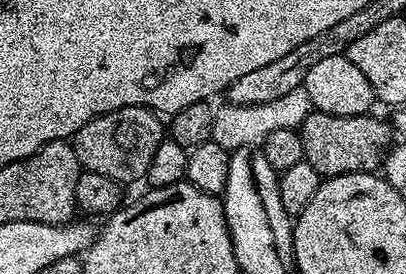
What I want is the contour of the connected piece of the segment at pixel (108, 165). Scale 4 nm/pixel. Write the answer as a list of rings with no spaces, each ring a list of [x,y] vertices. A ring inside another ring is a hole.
[[[132,105],[92,117],[79,132],[73,134],[71,144],[84,172],[107,175],[107,179],[128,183],[140,182],[144,178],[159,143],[166,137],[166,126],[154,110]]]

